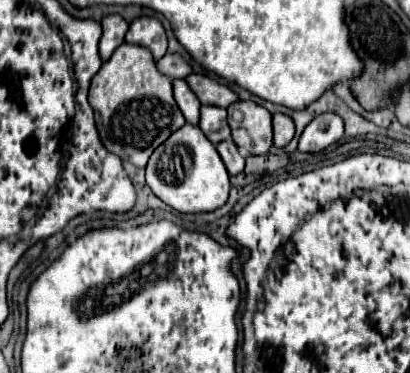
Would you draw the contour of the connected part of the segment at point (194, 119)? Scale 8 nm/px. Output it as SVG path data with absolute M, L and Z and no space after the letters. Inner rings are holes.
M174 79L174 99L190 125L198 125L200 119L200 101L188 87L184 79Z

